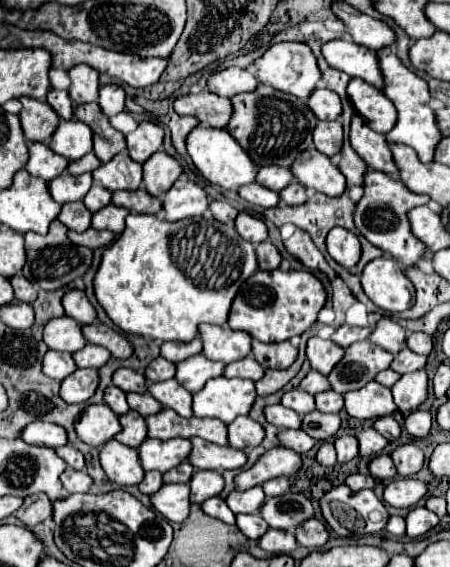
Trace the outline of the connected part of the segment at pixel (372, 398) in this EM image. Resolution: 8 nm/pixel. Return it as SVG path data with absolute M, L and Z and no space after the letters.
M369 382L367 386L345 394L345 410L349 416L359 420L377 420L395 414L397 406L389 388Z

